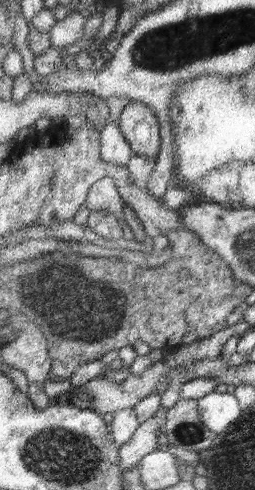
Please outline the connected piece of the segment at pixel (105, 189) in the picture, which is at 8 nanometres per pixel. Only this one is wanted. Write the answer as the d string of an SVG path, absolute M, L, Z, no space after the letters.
M113 177L102 178L102 180L96 182L86 196L85 208L90 212L108 210L108 212L126 222L124 214L126 204L124 198L120 195L117 183L118 181Z

